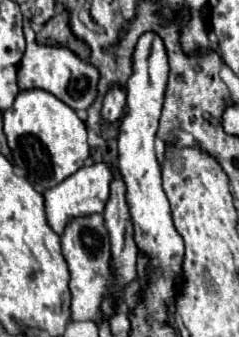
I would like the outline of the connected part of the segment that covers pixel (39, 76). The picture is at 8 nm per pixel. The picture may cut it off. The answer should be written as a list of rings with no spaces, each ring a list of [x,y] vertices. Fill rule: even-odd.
[[[29,17],[23,19],[23,33],[27,41],[25,55],[21,59],[19,71],[17,71],[17,83],[21,91],[27,89],[43,89],[53,93],[57,99],[67,103],[71,109],[87,109],[95,95],[97,95],[97,79],[99,73],[93,65],[81,61],[73,51],[65,47],[47,47],[47,45],[37,45],[35,43],[35,31],[31,29]]]

